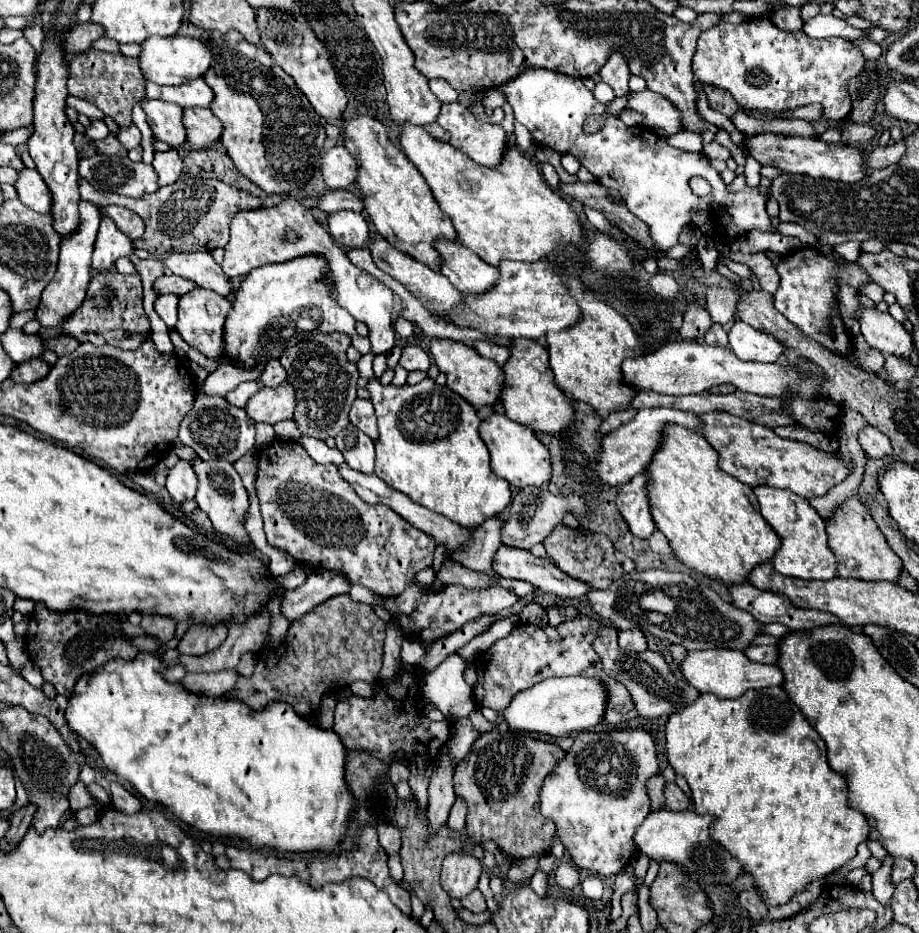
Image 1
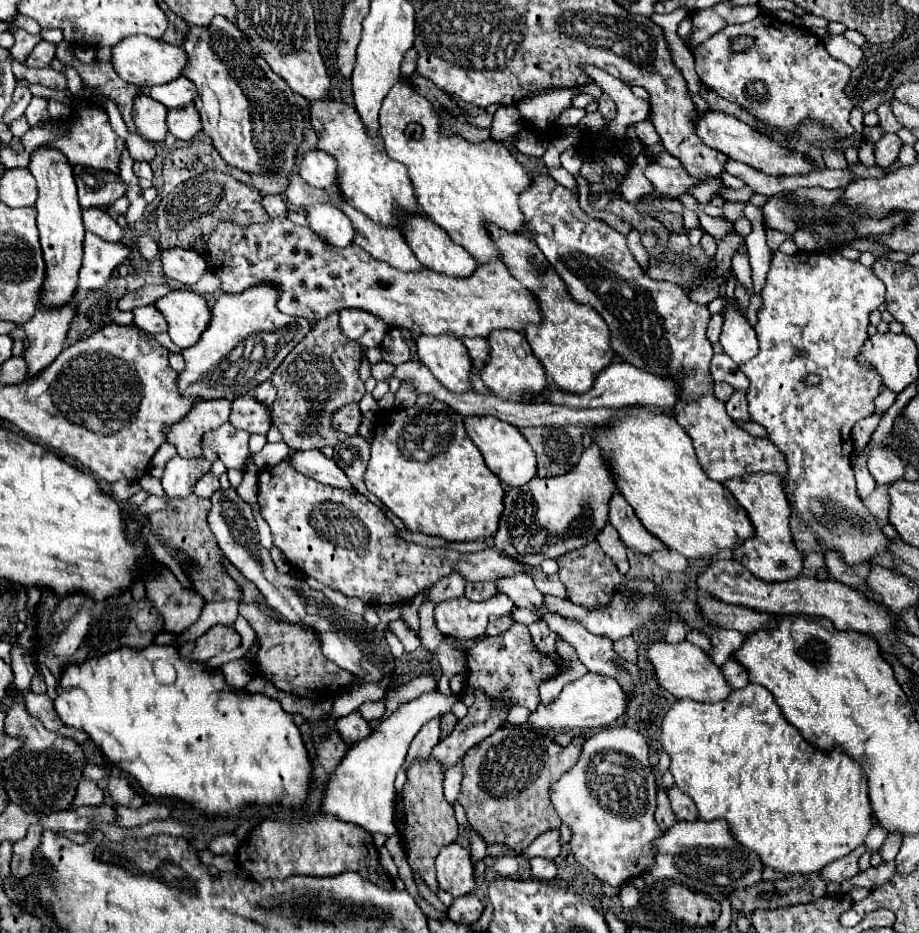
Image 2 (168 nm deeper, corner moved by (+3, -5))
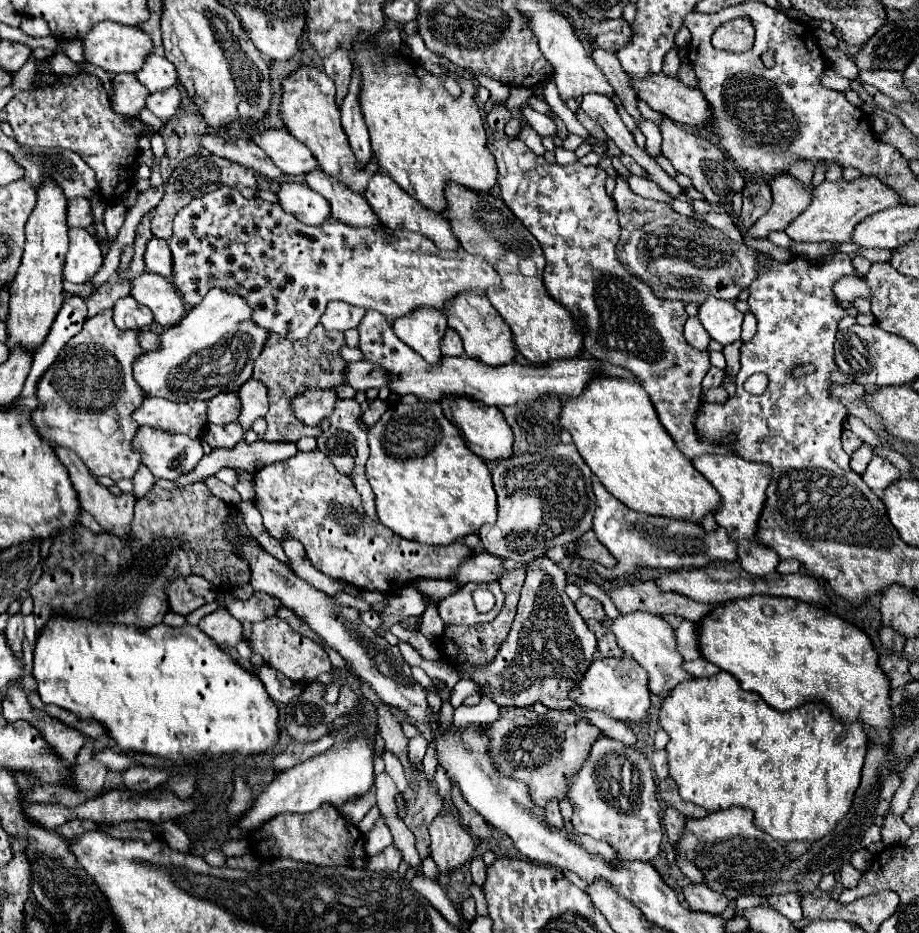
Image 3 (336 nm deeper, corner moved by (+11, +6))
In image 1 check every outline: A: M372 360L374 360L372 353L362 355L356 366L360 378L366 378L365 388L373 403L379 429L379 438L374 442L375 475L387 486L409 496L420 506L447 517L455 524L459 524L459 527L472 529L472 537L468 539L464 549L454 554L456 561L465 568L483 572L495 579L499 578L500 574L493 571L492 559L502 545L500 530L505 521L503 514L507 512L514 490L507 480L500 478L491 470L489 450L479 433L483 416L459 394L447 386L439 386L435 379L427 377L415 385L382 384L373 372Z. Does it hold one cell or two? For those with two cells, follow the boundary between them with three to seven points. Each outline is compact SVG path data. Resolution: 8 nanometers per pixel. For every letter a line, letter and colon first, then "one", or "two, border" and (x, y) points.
A: two, border (502, 516), (499, 514), (489, 516), (472, 529)

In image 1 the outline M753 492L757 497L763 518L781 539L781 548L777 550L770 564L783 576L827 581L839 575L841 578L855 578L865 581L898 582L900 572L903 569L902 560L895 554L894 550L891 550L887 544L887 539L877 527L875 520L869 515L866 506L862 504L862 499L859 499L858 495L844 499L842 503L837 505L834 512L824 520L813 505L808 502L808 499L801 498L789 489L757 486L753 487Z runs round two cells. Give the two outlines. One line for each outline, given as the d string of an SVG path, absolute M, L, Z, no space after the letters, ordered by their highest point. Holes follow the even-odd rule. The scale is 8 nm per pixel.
M772 486L753 487L753 492L757 497L761 514L766 522L771 525L775 533L781 539L781 548L777 550L770 564L777 572L783 576L803 578L806 580L830 580L838 576L836 557L828 547L828 535L826 531L826 521L819 515L808 499L803 499L789 489L773 488Z
M858 495L844 499L825 521L828 547L831 547L836 557L837 571L841 578L898 582L903 569L902 560L891 550L884 534Z

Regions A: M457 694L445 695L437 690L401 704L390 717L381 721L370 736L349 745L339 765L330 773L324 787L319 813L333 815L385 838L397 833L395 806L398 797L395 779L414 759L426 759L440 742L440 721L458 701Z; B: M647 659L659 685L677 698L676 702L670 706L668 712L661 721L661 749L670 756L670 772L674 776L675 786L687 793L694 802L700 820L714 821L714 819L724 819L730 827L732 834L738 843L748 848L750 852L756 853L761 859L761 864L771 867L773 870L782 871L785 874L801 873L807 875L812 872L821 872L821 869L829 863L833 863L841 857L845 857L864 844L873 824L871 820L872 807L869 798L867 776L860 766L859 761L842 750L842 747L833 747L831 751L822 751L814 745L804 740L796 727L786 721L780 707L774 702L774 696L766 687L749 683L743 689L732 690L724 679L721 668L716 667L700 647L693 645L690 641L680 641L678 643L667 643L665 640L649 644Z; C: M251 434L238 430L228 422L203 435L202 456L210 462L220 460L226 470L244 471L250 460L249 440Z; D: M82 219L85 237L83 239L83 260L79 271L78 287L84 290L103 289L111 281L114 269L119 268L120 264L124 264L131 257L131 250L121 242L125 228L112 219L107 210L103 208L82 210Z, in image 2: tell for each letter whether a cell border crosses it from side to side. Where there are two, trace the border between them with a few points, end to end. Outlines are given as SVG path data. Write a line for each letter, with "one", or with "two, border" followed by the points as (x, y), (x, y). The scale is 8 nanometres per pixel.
A: two, border (441, 716), (433, 717), (419, 729), (408, 747), (402, 768)
B: two, border (733, 690), (721, 700), (701, 701), (688, 697), (678, 699)
C: one
D: two, border (85, 232), (94, 232), (106, 240), (120, 242)

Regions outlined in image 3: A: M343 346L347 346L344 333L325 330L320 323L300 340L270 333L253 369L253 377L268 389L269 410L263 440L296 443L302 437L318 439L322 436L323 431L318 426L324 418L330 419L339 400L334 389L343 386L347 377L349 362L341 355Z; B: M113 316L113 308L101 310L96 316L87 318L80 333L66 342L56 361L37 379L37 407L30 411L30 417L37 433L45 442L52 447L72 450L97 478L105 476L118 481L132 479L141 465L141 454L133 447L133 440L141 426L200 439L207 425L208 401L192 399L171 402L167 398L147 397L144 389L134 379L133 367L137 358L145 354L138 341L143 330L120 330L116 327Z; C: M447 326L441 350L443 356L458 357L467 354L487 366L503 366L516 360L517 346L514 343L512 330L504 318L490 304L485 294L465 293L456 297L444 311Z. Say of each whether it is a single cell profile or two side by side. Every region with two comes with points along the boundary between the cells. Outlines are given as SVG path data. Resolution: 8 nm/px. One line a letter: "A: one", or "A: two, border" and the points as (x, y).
A: two, border (333, 389), (307, 389), (291, 403), (291, 408), (299, 419), (308, 425), (317, 427)
B: two, border (146, 396), (131, 415), (140, 426)
C: two, border (449, 328), (452, 327), (457, 332), (465, 353)

